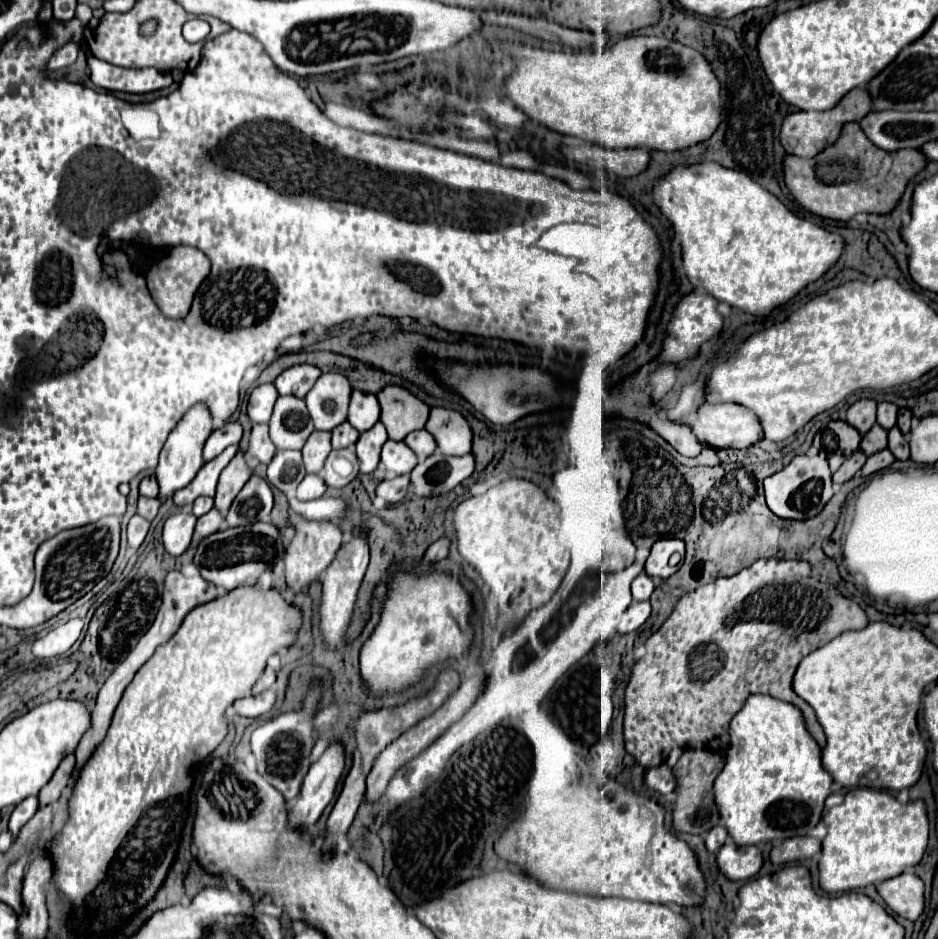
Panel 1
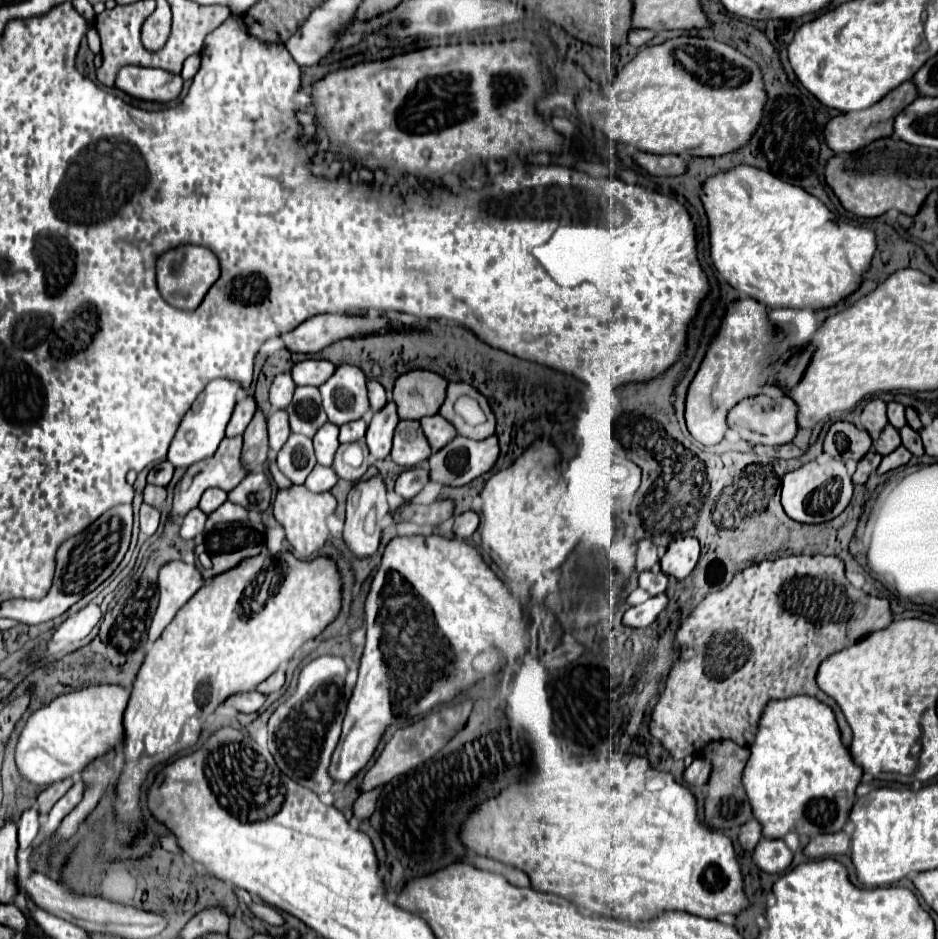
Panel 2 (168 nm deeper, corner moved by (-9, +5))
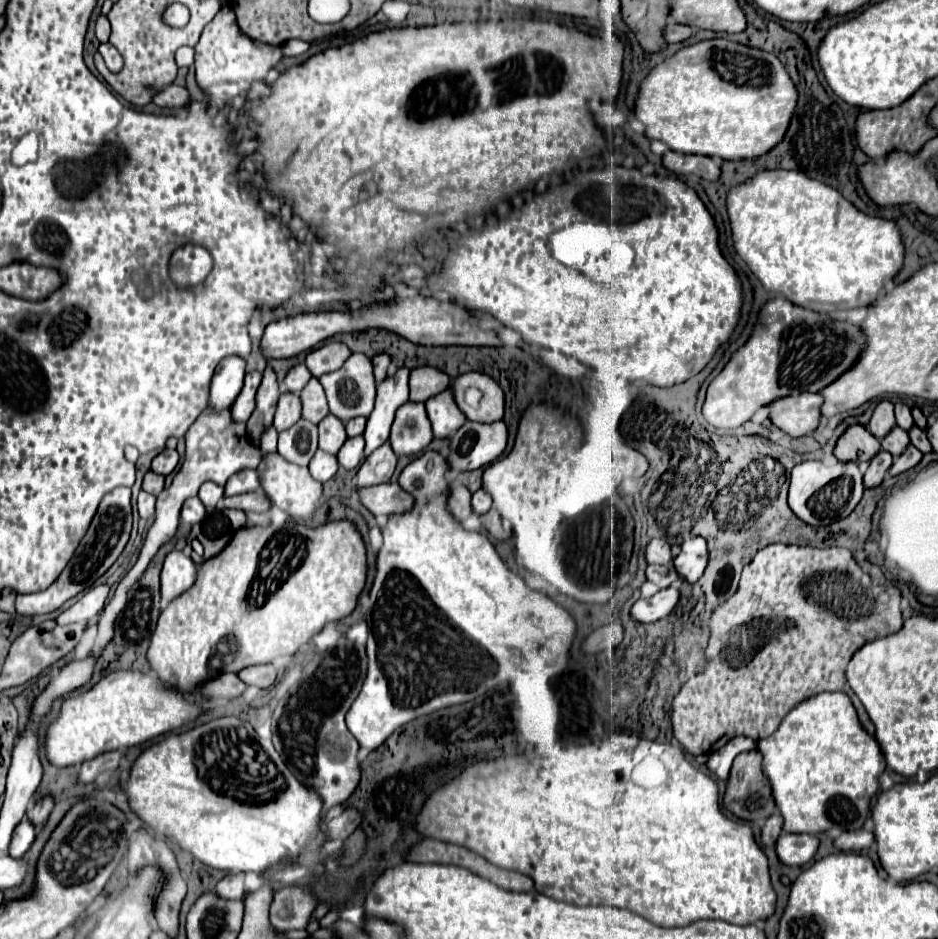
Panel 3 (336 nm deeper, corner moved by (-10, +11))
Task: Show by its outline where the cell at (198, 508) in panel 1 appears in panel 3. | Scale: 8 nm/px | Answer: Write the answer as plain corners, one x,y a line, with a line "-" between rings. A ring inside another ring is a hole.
207,481
207,483
201,485
199,499
203,501
203,505
205,505
207,511
213,511
213,509
217,507
217,503
219,503
223,497
225,497
225,493
223,493
223,487
221,487
221,485
211,483
211,481

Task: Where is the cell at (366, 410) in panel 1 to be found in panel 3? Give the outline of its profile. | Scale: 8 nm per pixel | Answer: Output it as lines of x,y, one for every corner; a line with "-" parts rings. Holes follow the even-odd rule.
385,353
373,357
373,375
375,375
375,383
377,383
377,385
387,377
389,363
391,363
391,359
389,359
389,355
385,355

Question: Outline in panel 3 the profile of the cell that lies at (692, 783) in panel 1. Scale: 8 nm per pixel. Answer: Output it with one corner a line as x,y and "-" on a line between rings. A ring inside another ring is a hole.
757,749
747,751
747,753
739,753
733,761
729,779
727,779
727,787
725,787
725,795
723,795
723,807
737,819
743,821
757,821
763,823
771,813
775,813
775,803
769,791
769,785
765,783
765,775
761,771
761,753

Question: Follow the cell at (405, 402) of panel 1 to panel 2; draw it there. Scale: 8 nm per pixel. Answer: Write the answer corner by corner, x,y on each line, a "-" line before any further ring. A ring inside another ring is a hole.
408,371
394,385
394,401
400,419
422,419
438,413
446,397
448,381
432,371

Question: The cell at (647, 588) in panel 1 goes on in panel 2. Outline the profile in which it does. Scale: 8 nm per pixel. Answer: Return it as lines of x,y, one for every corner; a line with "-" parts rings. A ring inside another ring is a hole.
655,564
651,569
640,573
638,577
638,585
644,587
650,595
660,595
666,591
668,585
668,577
662,573
660,564

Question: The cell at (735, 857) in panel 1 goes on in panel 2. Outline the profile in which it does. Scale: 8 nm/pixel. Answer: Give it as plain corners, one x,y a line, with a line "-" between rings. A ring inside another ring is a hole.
762,839
754,849
754,863
766,873
782,873
790,867
794,853
782,839

